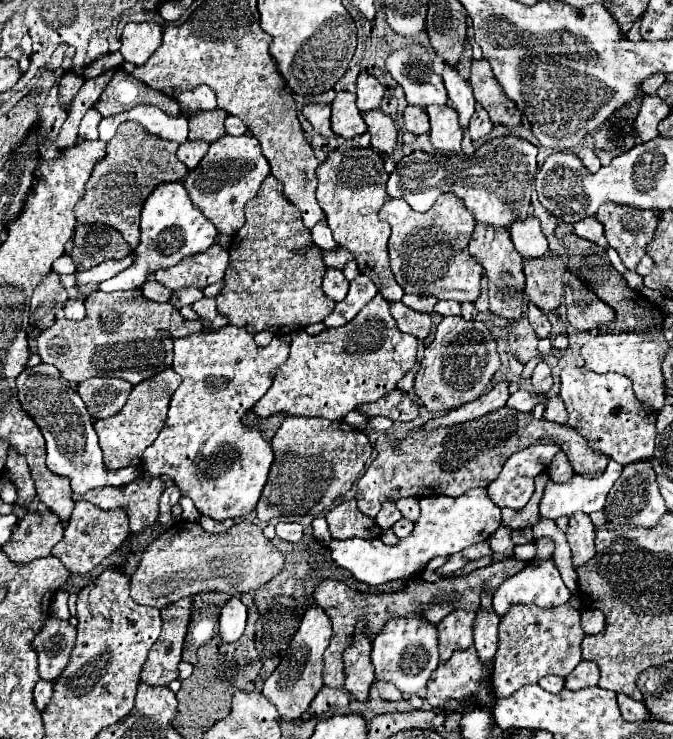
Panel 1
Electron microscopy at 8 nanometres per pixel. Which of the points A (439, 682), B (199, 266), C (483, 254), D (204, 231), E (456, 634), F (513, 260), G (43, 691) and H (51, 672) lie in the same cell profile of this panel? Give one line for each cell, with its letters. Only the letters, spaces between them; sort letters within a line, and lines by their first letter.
A
B
C F
D
E
G
H

